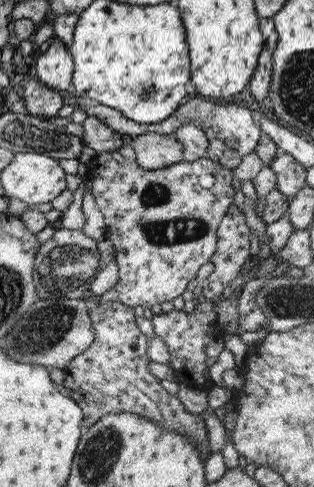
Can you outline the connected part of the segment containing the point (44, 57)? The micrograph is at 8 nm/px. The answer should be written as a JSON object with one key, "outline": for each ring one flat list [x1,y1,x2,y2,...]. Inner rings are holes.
{"outline":[[52,39,49,47,44,52,41,52,35,61,36,79,55,92,65,90,71,83,73,62,68,48,63,42]]}

